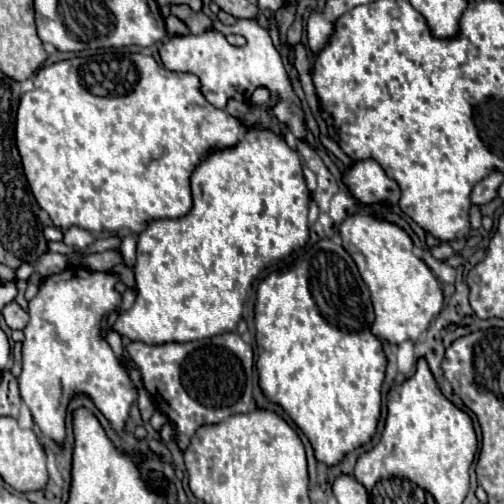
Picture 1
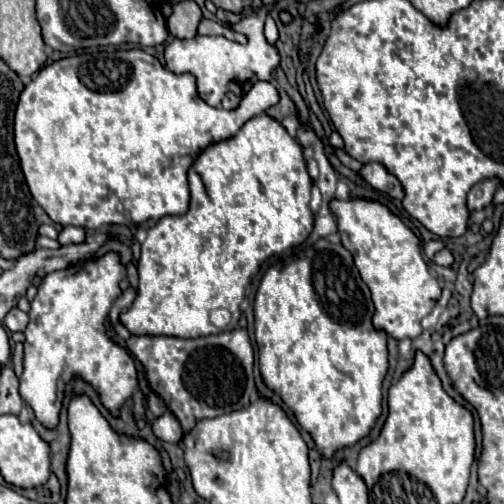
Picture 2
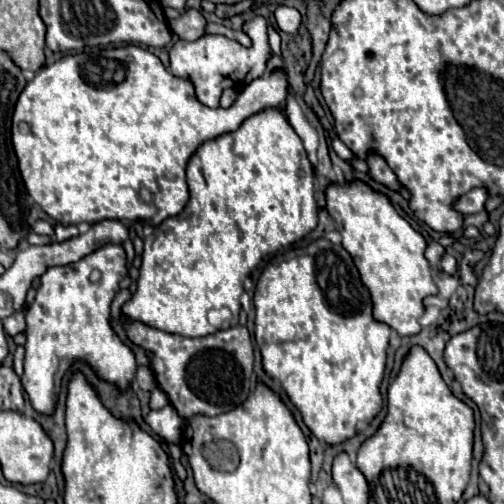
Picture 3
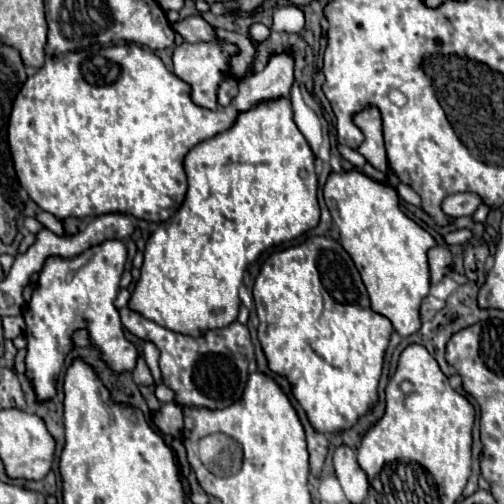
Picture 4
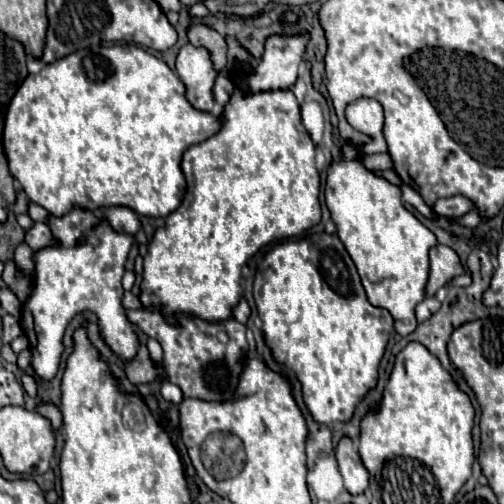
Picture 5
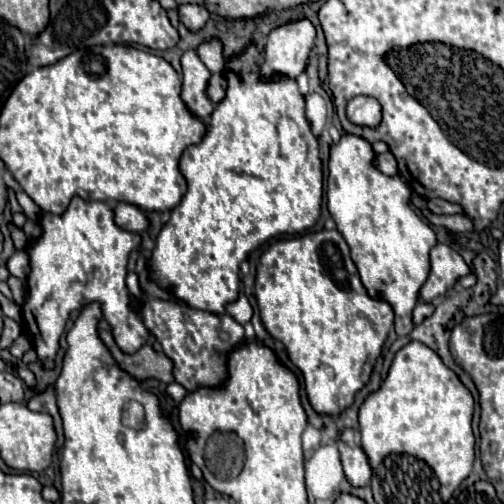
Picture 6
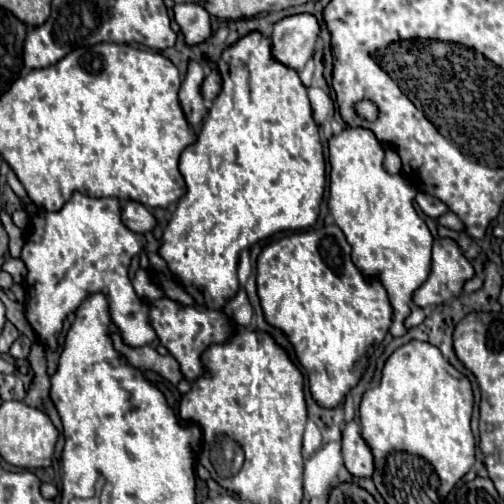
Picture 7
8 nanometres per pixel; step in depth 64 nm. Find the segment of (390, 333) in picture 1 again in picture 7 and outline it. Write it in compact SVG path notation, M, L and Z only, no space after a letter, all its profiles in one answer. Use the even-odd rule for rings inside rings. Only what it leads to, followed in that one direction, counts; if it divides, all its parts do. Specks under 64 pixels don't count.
M346 128L338 136L330 140L330 196L328 196L328 208L334 216L338 228L344 232L348 244L352 246L352 262L356 268L364 274L364 278L378 278L380 284L386 288L390 304L394 308L394 318L390 332L392 336L404 336L408 330L404 326L404 320L410 314L412 306L412 294L424 284L424 280L430 274L430 250L432 250L432 234L424 220L414 210L414 196L416 190L402 178L392 176L384 172L382 160L384 150L380 148L380 142L370 130L364 128Z

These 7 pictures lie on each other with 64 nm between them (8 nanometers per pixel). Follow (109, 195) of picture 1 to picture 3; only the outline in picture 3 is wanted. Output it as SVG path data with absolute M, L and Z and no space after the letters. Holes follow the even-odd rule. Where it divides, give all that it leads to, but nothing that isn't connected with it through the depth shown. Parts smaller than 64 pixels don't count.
M130 44L96 54L80 52L40 68L26 84L12 116L12 144L28 194L54 222L70 226L102 220L152 220L152 226L158 226L186 206L186 164L198 146L234 132L252 114L284 104L286 90L286 74L276 70L252 80L230 108L212 110L198 102L188 78L170 74L152 52L140 46Z

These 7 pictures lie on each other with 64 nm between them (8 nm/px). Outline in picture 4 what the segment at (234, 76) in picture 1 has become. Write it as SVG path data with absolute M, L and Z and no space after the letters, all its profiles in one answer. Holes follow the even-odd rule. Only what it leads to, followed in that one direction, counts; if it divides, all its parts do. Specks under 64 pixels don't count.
M252 24L250 26L250 38L254 38L254 42L264 42L270 36L270 28L264 24ZM220 38L214 42L198 42L198 44L182 42L180 46L174 48L174 54L172 54L174 74L192 86L192 100L198 106L208 108L208 110L216 110L218 108L218 102L216 102L218 86L228 78L230 58L234 54L238 54L238 46L230 44L226 40L220 40Z

